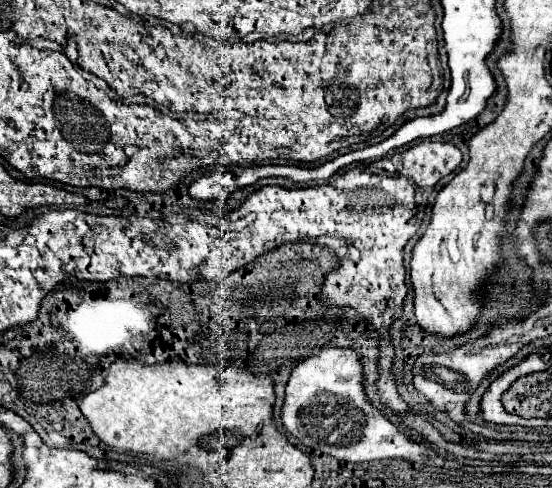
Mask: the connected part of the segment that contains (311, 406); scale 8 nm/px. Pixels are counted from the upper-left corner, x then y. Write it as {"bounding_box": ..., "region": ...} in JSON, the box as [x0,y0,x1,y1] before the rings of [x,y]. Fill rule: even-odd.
{"bounding_box":[282,349,432,463],"region":[[[322,349],[292,369],[282,405],[282,425],[302,445],[346,463],[368,463],[388,457],[426,461],[432,457],[426,445],[410,441],[364,397],[362,357],[350,349]]]}

